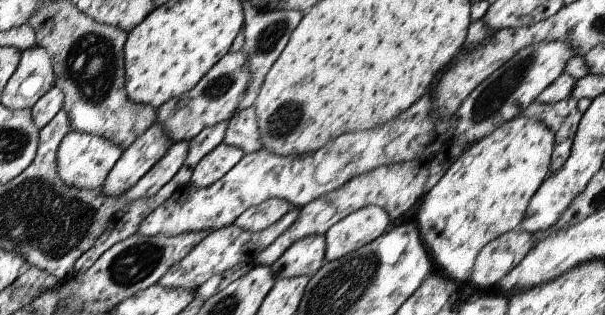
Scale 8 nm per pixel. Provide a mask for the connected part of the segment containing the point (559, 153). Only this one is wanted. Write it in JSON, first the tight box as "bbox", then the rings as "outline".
{"bbox":[519,97,582,174],"outline":[[[569,97],[569,99],[559,100],[551,105],[540,104],[535,101],[526,107],[519,116],[541,120],[548,128],[553,129],[555,145],[549,171],[551,174],[559,171],[569,157],[573,137],[575,137],[582,118],[582,113],[577,108],[577,100]]]}

